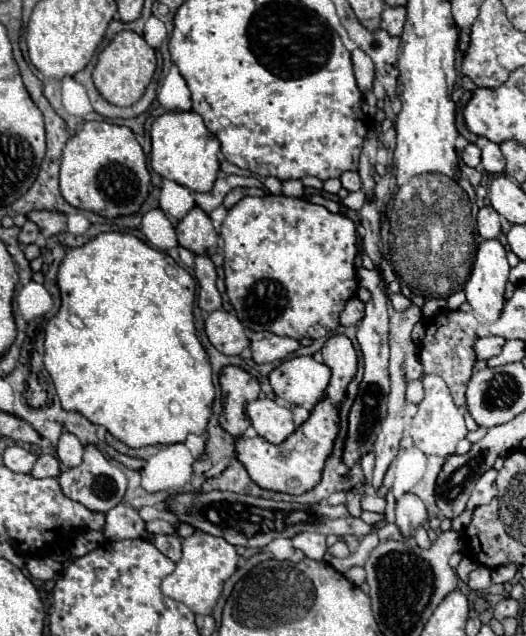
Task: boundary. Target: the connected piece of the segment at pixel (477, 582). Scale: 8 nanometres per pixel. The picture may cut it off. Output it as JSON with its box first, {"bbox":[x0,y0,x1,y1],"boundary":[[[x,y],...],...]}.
{"bbox":[468,564,492,590],"boundary":[[[480,564],[476,570],[472,570],[470,576],[468,576],[468,586],[474,588],[474,590],[486,590],[486,588],[490,588],[492,586],[490,568],[486,568],[486,566]]]}

